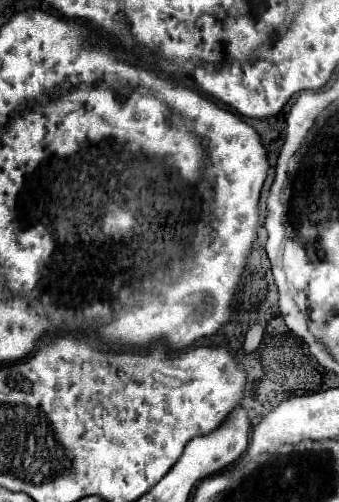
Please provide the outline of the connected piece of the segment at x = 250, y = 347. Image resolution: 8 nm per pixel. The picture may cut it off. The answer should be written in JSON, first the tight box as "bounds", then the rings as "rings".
{"bounds":[243,325,263,355],"rings":[[[253,325],[253,327],[249,329],[249,333],[247,333],[247,337],[245,337],[243,353],[245,353],[245,355],[253,353],[253,351],[259,347],[261,339],[263,339],[263,327],[261,327],[261,325]]]}

